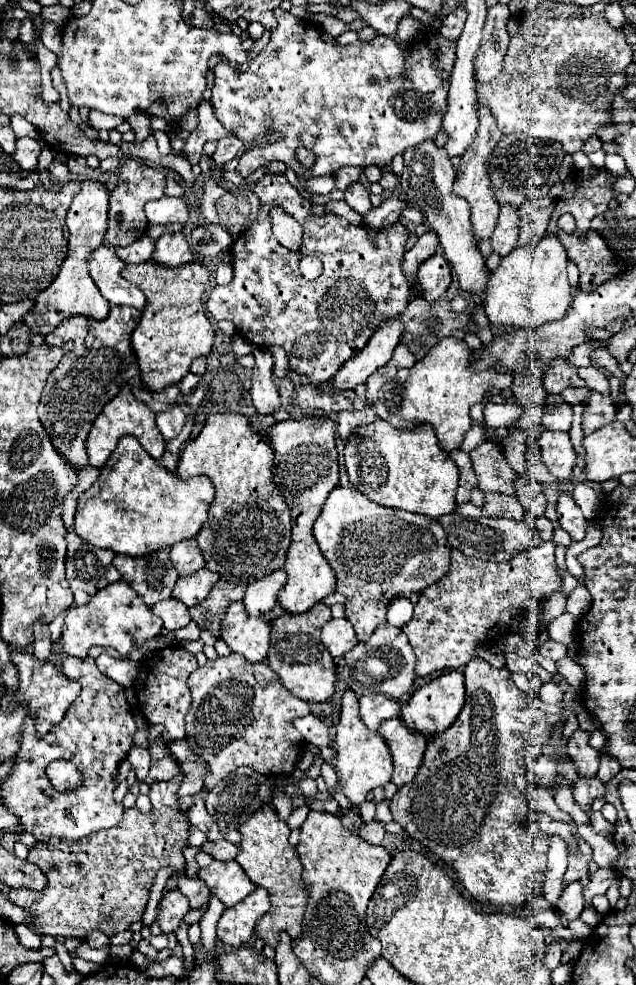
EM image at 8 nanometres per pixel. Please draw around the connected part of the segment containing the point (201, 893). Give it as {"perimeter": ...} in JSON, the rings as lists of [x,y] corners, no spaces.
{"perimeter":[[[174,873],[172,877],[178,881],[178,891],[190,899],[192,909],[208,903],[208,887],[206,883],[202,883],[202,879],[198,879],[198,875],[190,877],[186,873]]]}

